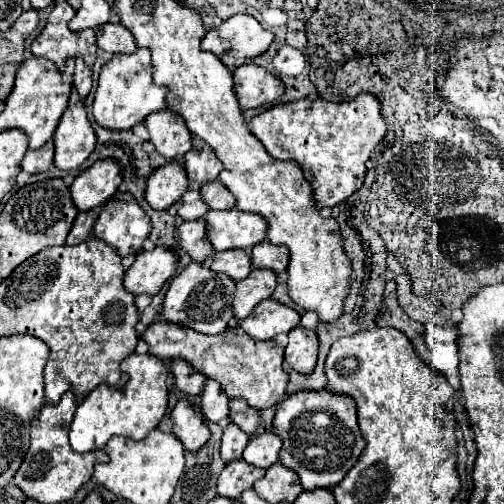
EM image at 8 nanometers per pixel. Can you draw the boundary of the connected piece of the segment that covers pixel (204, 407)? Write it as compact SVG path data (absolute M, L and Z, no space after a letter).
M214 380L204 382L204 390L200 394L200 414L206 422L222 422L228 418L228 396L220 390L220 384Z

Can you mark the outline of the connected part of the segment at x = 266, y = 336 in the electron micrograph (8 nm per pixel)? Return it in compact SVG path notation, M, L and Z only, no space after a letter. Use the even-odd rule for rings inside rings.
M272 298L260 302L250 316L240 320L246 334L256 340L270 340L280 332L290 332L300 322L300 314Z

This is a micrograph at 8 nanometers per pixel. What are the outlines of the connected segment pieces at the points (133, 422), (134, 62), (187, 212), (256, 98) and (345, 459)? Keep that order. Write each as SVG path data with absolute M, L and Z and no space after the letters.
M130 354L120 368L130 376L122 388L110 388L106 384L100 384L76 408L74 420L70 424L70 446L74 452L84 454L100 450L112 436L144 440L148 432L154 430L162 420L168 406L168 388L166 388L168 368L162 364L162 360L150 354L144 356Z
M138 48L134 54L116 54L108 64L102 66L92 114L94 120L108 130L130 130L152 112L166 108L166 88L156 86L152 80L152 62L146 48Z
M188 190L178 202L176 202L176 214L182 220L198 220L208 212L208 206L200 200L198 190Z
M248 62L234 70L234 94L242 110L272 104L284 94L284 84L274 74Z
M300 390L286 396L276 406L274 434L284 442L280 464L298 474L304 490L334 488L366 446L356 422L356 402L350 396L328 390Z

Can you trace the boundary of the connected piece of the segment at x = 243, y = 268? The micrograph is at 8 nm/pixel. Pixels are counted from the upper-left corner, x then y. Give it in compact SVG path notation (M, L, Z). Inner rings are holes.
M228 250L228 252L216 252L214 260L210 264L210 270L226 274L230 278L234 278L236 282L244 280L252 266L250 266L250 256L244 250Z

